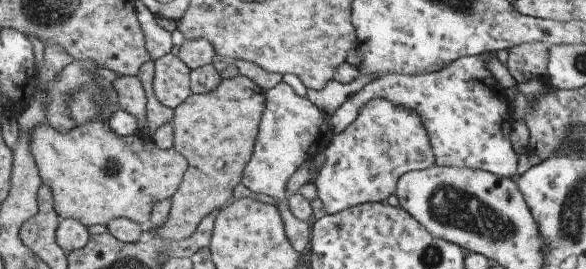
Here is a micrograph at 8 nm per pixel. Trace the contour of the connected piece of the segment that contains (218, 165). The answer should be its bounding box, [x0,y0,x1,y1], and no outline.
[152,75,265,241]

